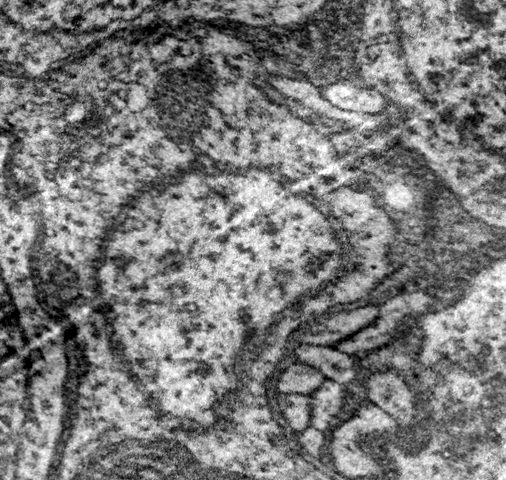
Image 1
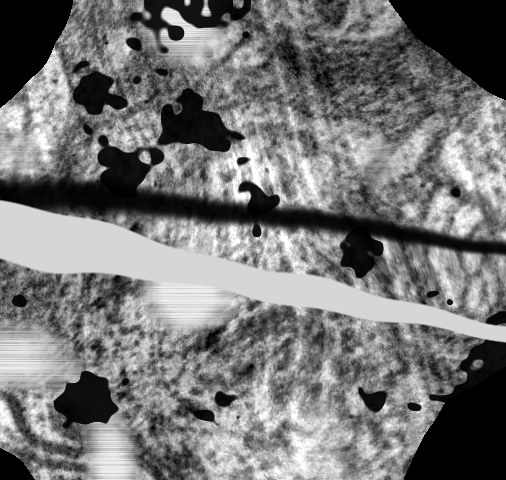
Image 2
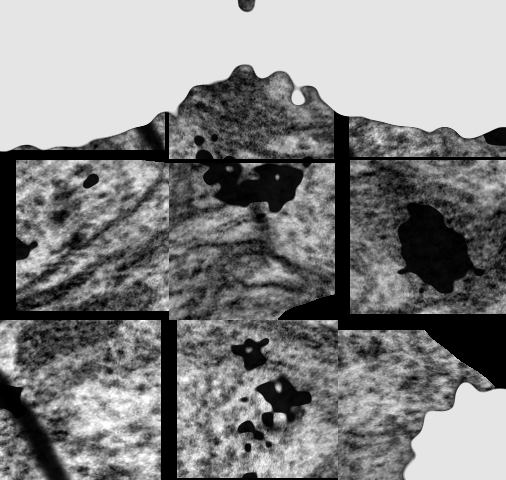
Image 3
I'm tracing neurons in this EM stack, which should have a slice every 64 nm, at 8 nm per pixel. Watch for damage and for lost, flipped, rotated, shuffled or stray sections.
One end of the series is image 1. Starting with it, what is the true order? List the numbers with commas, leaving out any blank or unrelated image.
1, 3, 2

